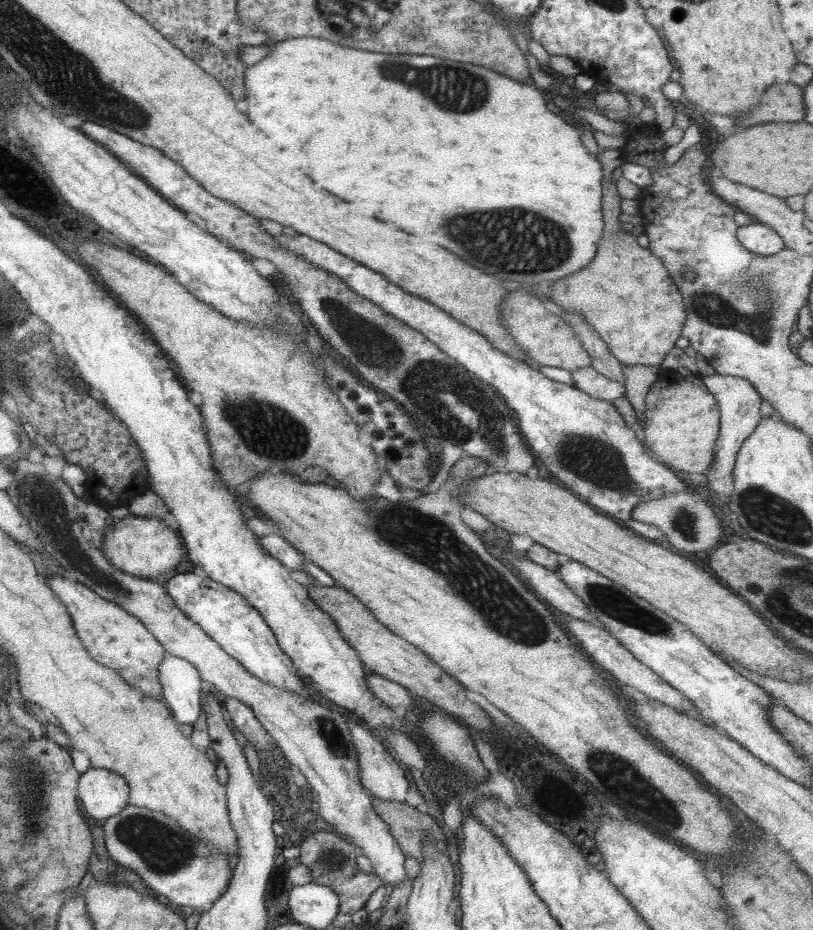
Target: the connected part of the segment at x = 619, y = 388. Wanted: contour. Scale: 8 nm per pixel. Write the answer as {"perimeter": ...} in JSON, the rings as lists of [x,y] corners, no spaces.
{"perimeter":[[[590,365],[572,370],[570,378],[573,387],[595,400],[613,402],[624,392],[623,384],[605,378]]]}

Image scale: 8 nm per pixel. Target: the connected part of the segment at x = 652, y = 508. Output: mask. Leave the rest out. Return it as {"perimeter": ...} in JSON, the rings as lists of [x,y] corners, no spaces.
{"perimeter":[[[667,493],[646,503],[636,504],[631,509],[633,520],[659,528],[663,532],[662,540],[678,551],[708,553],[717,549],[721,540],[721,525],[719,519],[711,511],[709,504],[693,497],[691,493]]]}

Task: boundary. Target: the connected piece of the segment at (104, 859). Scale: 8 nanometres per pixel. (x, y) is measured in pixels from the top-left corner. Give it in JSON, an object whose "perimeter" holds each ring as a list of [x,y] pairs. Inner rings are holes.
{"perimeter":[[[91,821],[89,829],[92,830],[93,848],[88,858],[88,876],[87,880],[93,882],[104,882],[105,885],[125,885],[129,888],[134,888],[137,892],[142,892],[145,896],[154,897],[154,900],[161,901],[161,903],[169,903],[162,899],[157,894],[154,894],[148,887],[144,886],[143,880],[134,873],[117,864],[106,851],[104,840],[102,837],[102,829],[95,828]]]}

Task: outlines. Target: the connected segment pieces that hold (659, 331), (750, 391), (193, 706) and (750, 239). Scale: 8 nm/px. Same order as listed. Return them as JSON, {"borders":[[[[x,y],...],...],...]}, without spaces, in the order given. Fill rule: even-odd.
{"borders":[[[[598,147],[596,158],[602,166],[602,231],[596,240],[595,254],[585,268],[553,281],[547,300],[561,311],[581,313],[583,320],[621,364],[659,366],[681,336],[681,326],[685,322],[683,300],[661,260],[648,248],[637,245],[636,232],[616,235],[620,230],[617,219],[620,198],[610,176],[611,171],[623,163],[622,150]]],[[[714,373],[710,376],[704,376],[701,378],[705,388],[713,395],[715,402],[717,402],[717,410],[720,416],[718,417],[718,433],[713,445],[712,454],[712,467],[708,468],[708,471],[704,474],[707,483],[727,478],[732,476],[732,468],[735,462],[737,451],[740,449],[740,444],[752,433],[755,425],[759,422],[761,407],[761,398],[757,391],[753,388],[752,384],[749,384],[748,380],[739,378],[737,376],[720,375]]],[[[165,654],[158,664],[162,698],[177,724],[190,724],[200,713],[203,681],[187,660]]],[[[751,222],[737,227],[737,240],[753,254],[769,256],[784,248],[782,238],[771,228]]]]}

